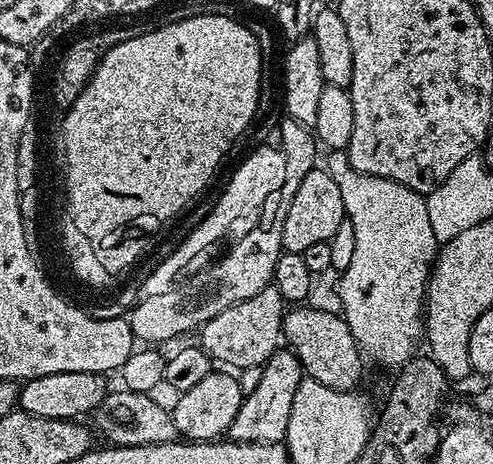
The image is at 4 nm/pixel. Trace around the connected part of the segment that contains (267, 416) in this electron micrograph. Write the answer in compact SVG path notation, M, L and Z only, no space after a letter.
M286 348L273 353L263 367L261 383L245 395L244 402L239 406L238 416L234 416L234 424L230 424L227 437L233 442L281 443L284 439L294 393L304 381L304 373L300 361Z

